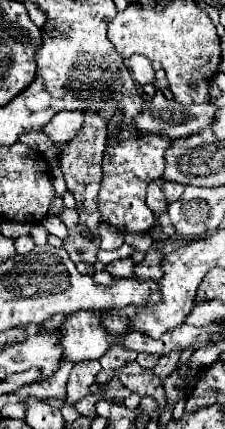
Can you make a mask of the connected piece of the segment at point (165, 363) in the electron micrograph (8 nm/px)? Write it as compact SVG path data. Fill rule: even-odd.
M175 349L175 351L171 351L169 355L161 357L161 359L159 359L159 363L157 363L157 367L153 369L153 373L155 373L155 375L159 375L161 379L167 379L167 377L177 369L179 355L181 355L181 351L179 351L179 349Z

